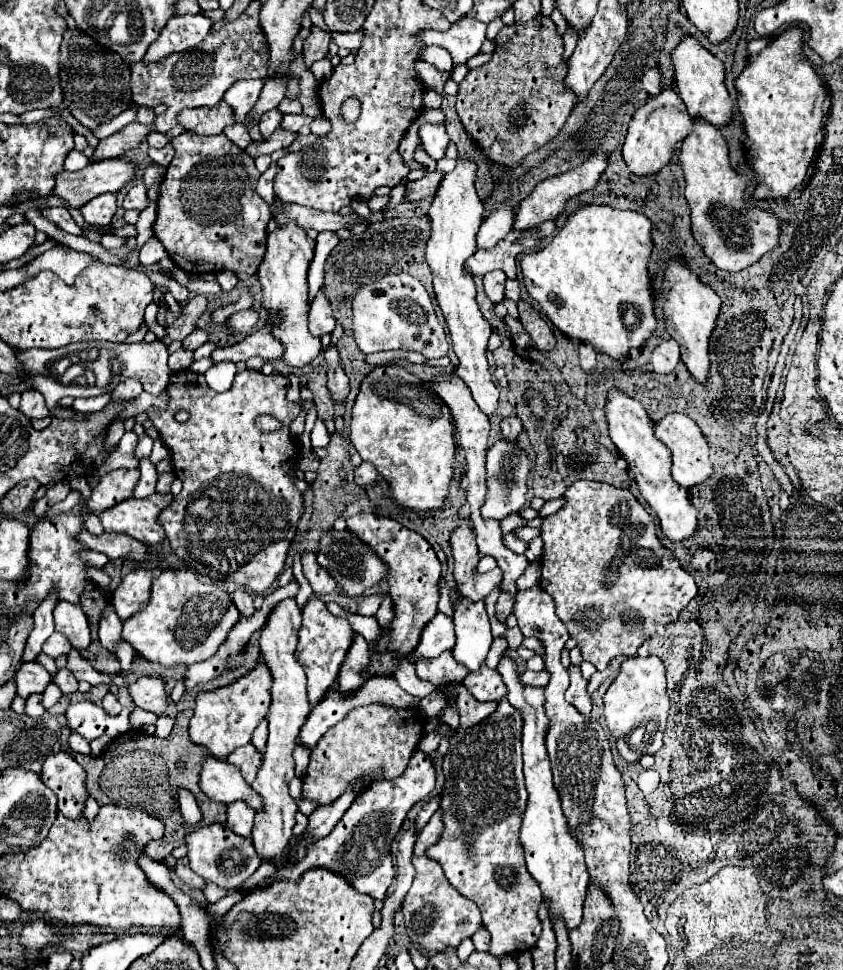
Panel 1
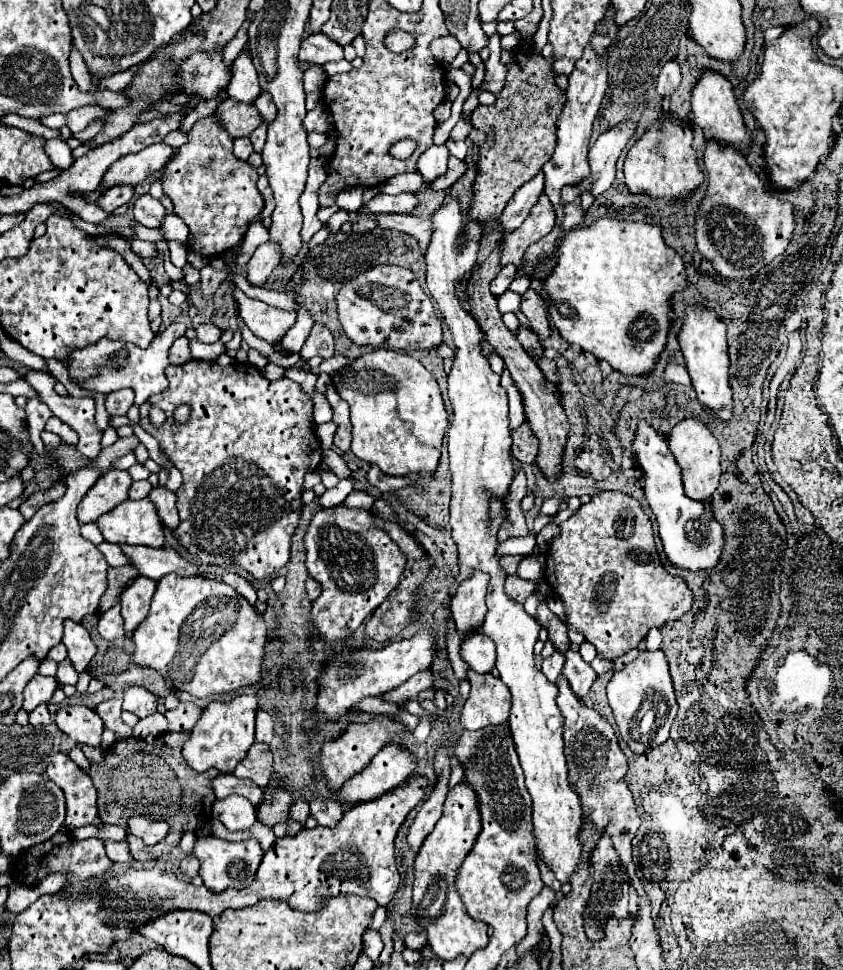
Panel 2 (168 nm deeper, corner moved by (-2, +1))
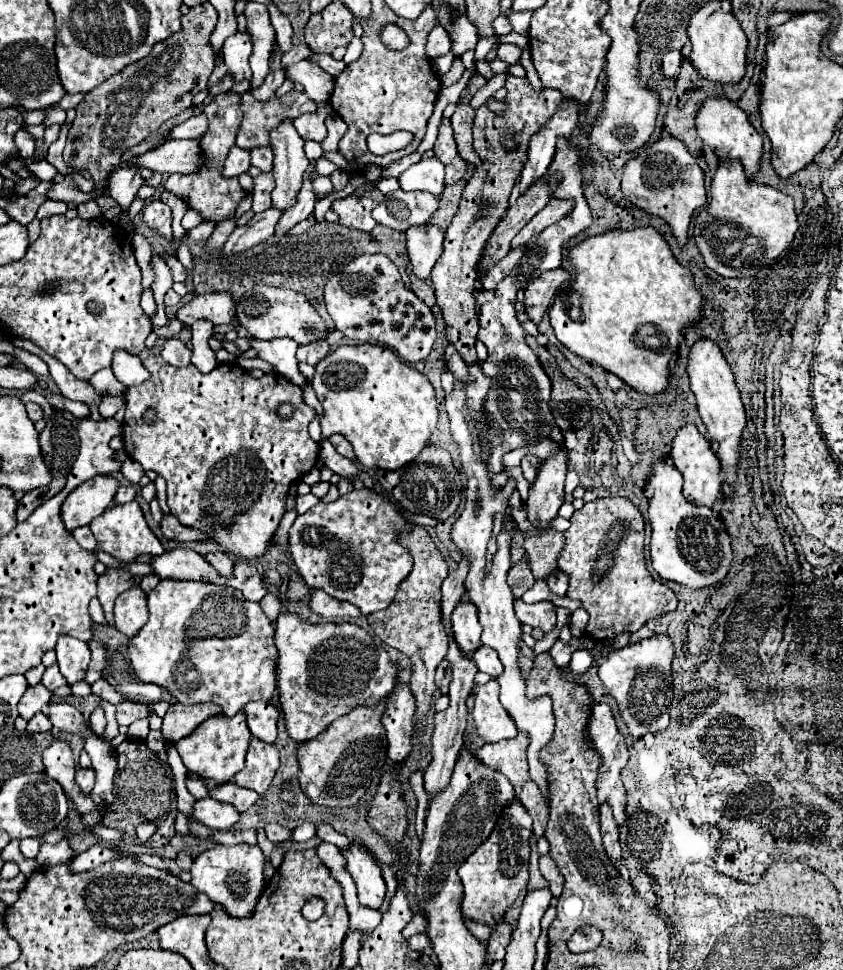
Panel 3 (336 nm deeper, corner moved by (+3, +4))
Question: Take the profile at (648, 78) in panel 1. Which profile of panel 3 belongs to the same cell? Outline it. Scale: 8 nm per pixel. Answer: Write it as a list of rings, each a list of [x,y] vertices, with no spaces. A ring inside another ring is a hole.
[[[672,50],[672,52],[664,54],[664,60],[662,60],[664,78],[676,78],[678,70],[680,70],[680,64],[682,64],[682,54],[678,50]]]

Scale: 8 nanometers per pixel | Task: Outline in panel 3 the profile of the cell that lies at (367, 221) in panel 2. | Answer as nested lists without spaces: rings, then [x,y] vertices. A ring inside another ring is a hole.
[[[372,190],[368,194],[364,194],[362,198],[354,198],[354,196],[346,196],[342,200],[336,200],[332,204],[332,210],[340,216],[340,224],[348,226],[348,228],[356,228],[356,230],[372,230],[376,226],[376,220],[372,218],[372,210],[374,206],[378,206],[382,202],[384,194],[380,190]]]

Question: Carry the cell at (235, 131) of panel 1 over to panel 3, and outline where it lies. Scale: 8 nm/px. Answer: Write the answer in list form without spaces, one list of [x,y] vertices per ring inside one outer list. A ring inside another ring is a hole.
[[[234,145],[228,153],[226,162],[224,162],[224,176],[226,176],[226,178],[240,176],[240,174],[246,172],[250,166],[250,152]]]

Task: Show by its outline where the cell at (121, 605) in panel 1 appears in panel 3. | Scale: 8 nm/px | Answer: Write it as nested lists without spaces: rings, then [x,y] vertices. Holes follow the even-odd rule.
[[[132,586],[116,598],[114,606],[116,628],[132,638],[146,622],[148,622],[148,608],[146,608],[146,592],[140,586]]]

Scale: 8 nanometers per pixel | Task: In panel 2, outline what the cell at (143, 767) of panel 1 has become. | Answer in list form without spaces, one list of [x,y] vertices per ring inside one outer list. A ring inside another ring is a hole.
[[[163,733],[147,743],[143,739],[117,741],[97,767],[97,775],[91,775],[99,795],[99,815],[103,823],[119,825],[125,829],[125,819],[135,815],[147,815],[151,819],[163,819],[169,823],[167,837],[155,847],[141,847],[141,841],[129,841],[129,849],[135,861],[157,859],[159,853],[171,851],[179,845],[185,831],[195,831],[201,821],[211,817],[211,805],[215,801],[211,779],[219,771],[195,773],[181,755],[181,747],[189,733]]]

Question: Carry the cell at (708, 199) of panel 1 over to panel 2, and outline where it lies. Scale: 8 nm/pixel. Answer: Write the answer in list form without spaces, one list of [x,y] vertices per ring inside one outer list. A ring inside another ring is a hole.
[[[707,141],[703,163],[705,163],[705,173],[709,177],[709,185],[707,185],[707,195],[701,201],[699,211],[697,211],[697,223],[695,223],[697,249],[707,261],[711,261],[711,265],[715,267],[715,271],[719,275],[723,275],[727,279],[751,277],[787,249],[787,245],[793,237],[793,229],[795,229],[793,205],[789,201],[779,201],[777,197],[773,197],[763,187],[761,177],[747,165],[745,157],[729,145],[721,145],[717,141]]]

